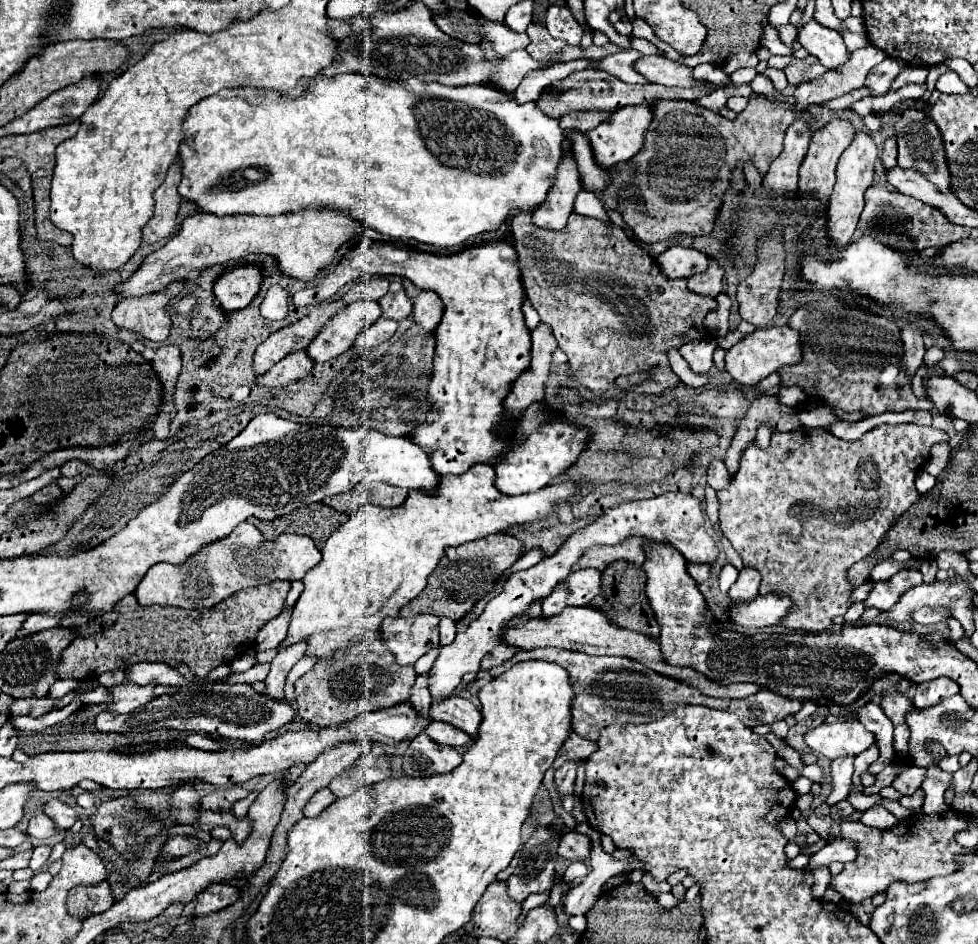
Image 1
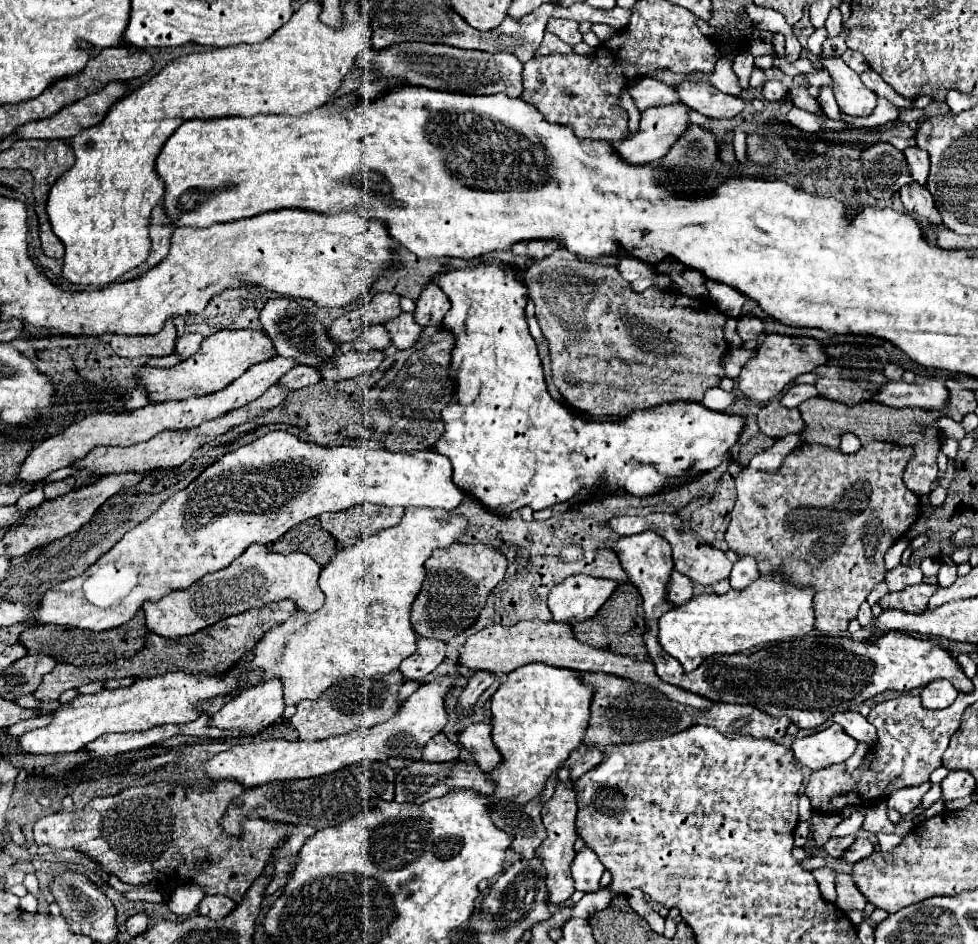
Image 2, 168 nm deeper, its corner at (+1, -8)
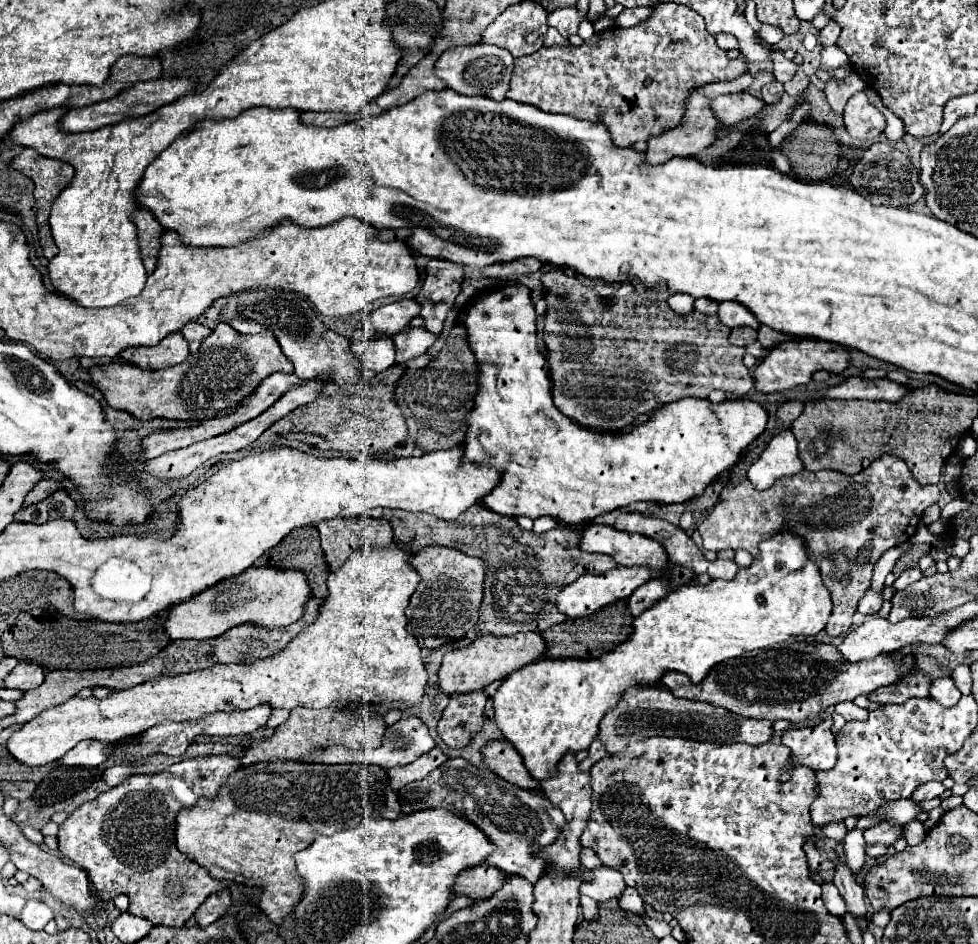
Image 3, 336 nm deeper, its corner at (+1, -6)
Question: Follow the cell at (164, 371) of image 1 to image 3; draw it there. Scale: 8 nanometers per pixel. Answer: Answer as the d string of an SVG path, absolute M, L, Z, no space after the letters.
M192 321L192 323L188 323L188 325L182 329L182 335L184 335L184 339L186 339L188 343L190 343L190 341L204 341L204 337L210 335L210 329L204 327L204 325L200 325L200 323L196 323L196 321Z

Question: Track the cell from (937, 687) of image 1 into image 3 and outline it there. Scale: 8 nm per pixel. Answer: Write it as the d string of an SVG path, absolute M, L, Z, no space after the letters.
M940 677L940 679L934 679L932 685L930 685L930 697L934 701L938 701L942 707L954 707L960 699L960 691L958 687L954 685L954 681L950 677Z

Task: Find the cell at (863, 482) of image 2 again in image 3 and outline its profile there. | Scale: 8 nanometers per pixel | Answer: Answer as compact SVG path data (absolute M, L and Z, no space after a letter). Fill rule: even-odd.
M894 455L874 459L858 475L844 475L840 471L808 471L778 479L770 489L758 491L744 479L734 485L728 483L720 501L710 515L698 525L704 547L710 551L744 549L752 557L760 555L758 545L784 529L792 529L804 537L808 557L818 565L824 585L832 595L832 615L826 623L828 635L846 635L852 627L852 615L858 601L870 589L870 579L876 561L884 551L908 541L922 519L926 507L940 497L938 487L922 487L914 481L906 463ZM786 497L794 497L788 505Z

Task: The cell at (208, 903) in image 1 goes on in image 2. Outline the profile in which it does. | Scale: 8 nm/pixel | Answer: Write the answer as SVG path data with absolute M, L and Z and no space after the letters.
M206 895L200 901L200 905L198 905L198 913L218 921L218 919L226 917L234 907L236 907L236 903L230 897L224 897L224 895Z

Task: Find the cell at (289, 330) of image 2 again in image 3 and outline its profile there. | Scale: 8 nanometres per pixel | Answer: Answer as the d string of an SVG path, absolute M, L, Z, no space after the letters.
M256 289L250 293L240 293L232 297L224 309L224 321L236 331L246 335L262 333L268 329L276 335L282 353L292 361L294 373L304 379L320 379L326 383L358 383L362 377L360 361L352 353L352 343L348 337L328 329L310 301L306 297L294 297L298 293L282 289Z

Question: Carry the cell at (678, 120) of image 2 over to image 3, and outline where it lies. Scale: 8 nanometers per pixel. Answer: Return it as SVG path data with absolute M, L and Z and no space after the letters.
M690 95L686 99L686 105L684 105L684 117L682 117L682 121L676 127L664 129L660 135L654 135L654 137L648 139L646 161L650 165L658 165L658 163L666 163L672 157L690 157L690 155L696 155L698 151L702 151L704 147L708 147L710 143L714 143L718 127L720 127L720 123L712 115L710 99L702 97L702 95Z

